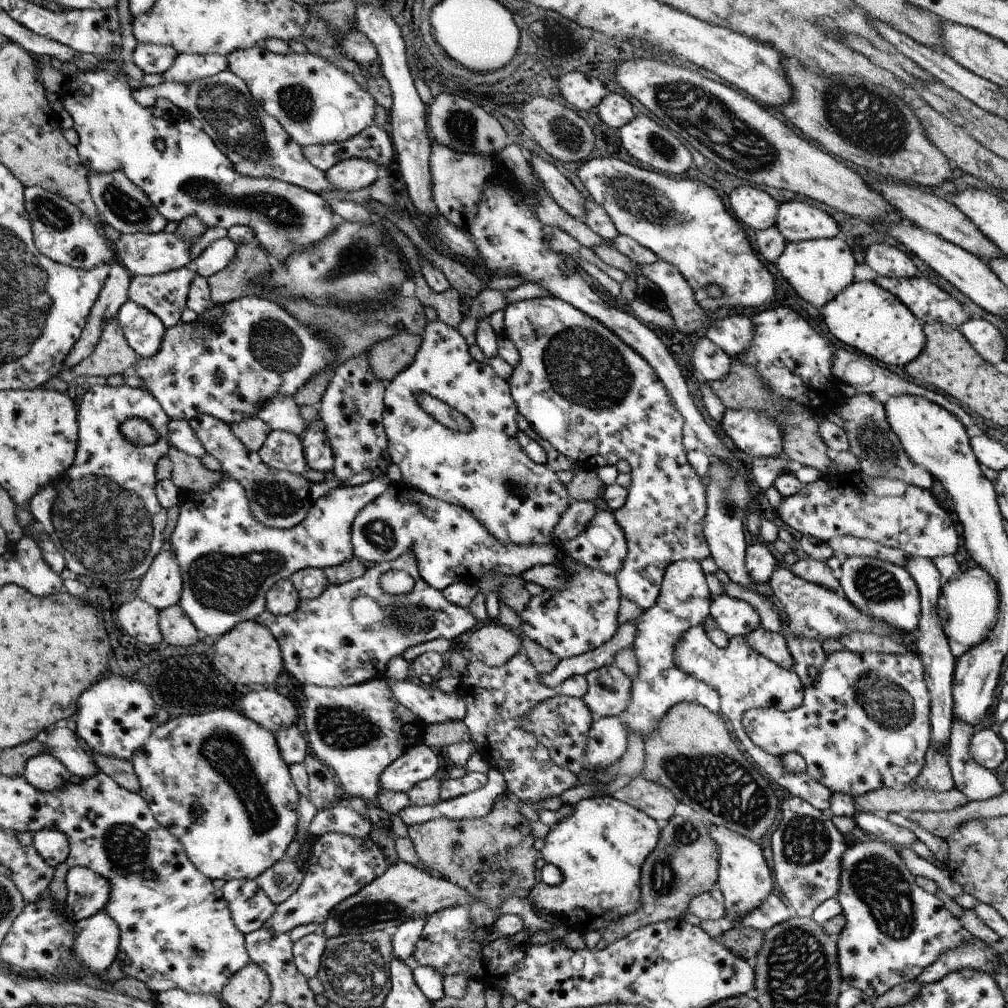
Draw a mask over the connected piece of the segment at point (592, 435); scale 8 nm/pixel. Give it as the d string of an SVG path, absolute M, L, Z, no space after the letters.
M556 297L533 298L524 299L521 301L507 304L504 310L505 326L502 333L505 334L512 344L516 346L518 354L520 354L520 364L513 367L512 376L507 380L510 386L510 392L518 413L522 414L528 421L528 424L538 432L540 438L544 438L560 453L566 456L570 461L574 462L576 466L585 467L593 470L608 465L616 465L620 460L626 460L631 466L631 483L627 488L626 504L613 511L618 526L624 532L628 546L628 554L626 560L620 568L620 572L616 574L616 582L618 582L618 590L622 598L630 599L630 602L638 604L643 611L650 610L658 600L661 584L666 574L666 569L675 562L681 560L695 560L701 562L702 560L711 557L706 538L704 538L704 520L706 516L706 487L700 476L692 468L686 459L686 448L682 445L682 426L684 426L684 417L680 411L673 404L673 400L666 390L662 381L656 376L654 369L638 354L634 352L630 346L624 344L612 330L608 330L604 324L600 324L597 320L590 318L581 310L574 308L572 304L564 302Z

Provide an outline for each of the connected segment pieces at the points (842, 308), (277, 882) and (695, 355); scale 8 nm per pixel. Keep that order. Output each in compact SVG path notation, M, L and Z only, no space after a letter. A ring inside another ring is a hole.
M874 281L852 282L830 299L821 312L832 339L838 345L849 346L861 356L866 355L884 364L905 367L924 350L926 337L923 323L898 297Z
M282 859L276 865L255 878L258 886L274 904L288 900L301 885L304 873L294 864L293 859Z
M704 335L694 339L693 346L690 358L701 380L716 382L728 376L733 359L724 350Z

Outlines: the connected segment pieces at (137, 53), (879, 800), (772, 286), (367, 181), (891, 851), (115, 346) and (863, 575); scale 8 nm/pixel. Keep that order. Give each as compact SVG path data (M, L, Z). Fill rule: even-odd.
M138 43L133 51L132 60L144 74L164 74L174 66L178 52L172 46Z
M908 785L905 789L884 788L866 792L854 797L858 809L872 814L901 813L907 814L914 811L951 811L955 808L966 806L968 798L956 787L948 792L934 792L916 786Z
M610 156L604 158L588 159L579 165L572 166L575 174L584 184L584 188L590 192L596 204L604 208L612 224L620 235L626 235L651 250L664 262L675 266L684 280L688 282L694 292L695 301L709 314L718 312L724 306L730 308L754 308L754 311L776 305L775 294L777 274L772 268L764 268L764 261L760 260L751 247L744 228L734 216L726 210L722 199L705 182L691 179L674 178L666 174L645 170L636 165L622 162L618 158ZM716 284L722 288L720 298L708 296L708 286Z
M349 158L338 162L326 172L328 182L346 192L370 187L379 175L385 173L376 162L361 158Z
M880 840L856 841L849 842L848 850L842 854L840 886L835 897L841 904L846 926L838 934L836 942L838 970L845 987L857 988L870 998L880 997L903 982L916 981L923 970L944 952L974 940L974 936L962 926L961 920L954 917L937 896L916 884L915 876L906 867L898 849Z
M118 317L110 318L102 328L102 336L94 352L70 370L61 370L57 377L72 385L78 376L128 376L138 359L137 351L129 345L125 334L122 334L122 327L118 326Z
M847 557L837 573L841 592L862 612L876 620L884 620L894 630L912 634L918 630L921 598L917 584L902 566L874 557Z

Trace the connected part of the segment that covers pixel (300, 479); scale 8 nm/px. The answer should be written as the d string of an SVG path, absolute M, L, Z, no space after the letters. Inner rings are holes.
M201 414L188 421L192 432L202 442L207 454L217 458L222 465L222 472L228 478L242 483L250 501L250 510L254 518L266 526L289 529L306 518L306 514L320 496L330 494L342 484L336 475L325 472L322 482L310 482L304 475L278 470L268 466L257 452L249 451L241 440L232 432L230 425L212 415Z

